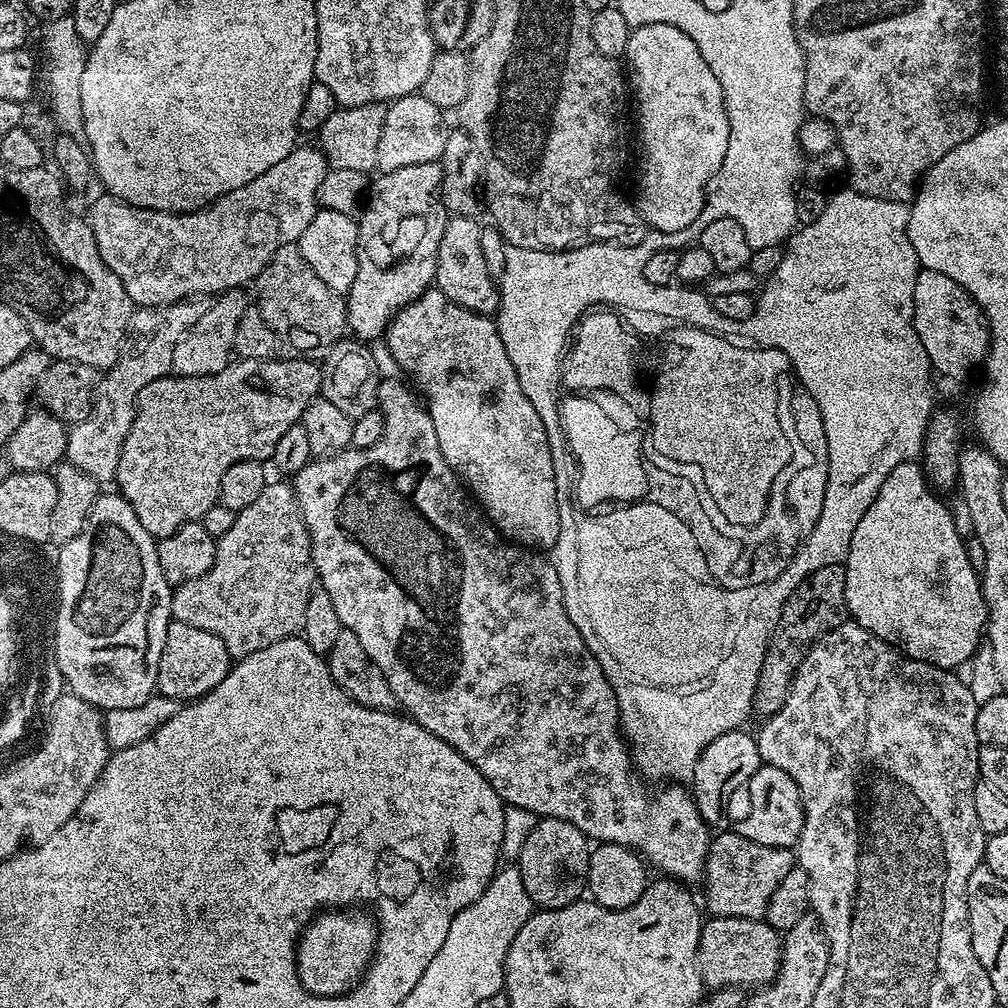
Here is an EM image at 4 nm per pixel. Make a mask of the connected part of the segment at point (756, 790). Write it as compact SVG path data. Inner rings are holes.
M764 764L749 778L747 792L748 813L734 824L735 831L739 832L742 838L750 838L750 842L775 848L792 848L800 843L804 825L804 803L794 778L790 778L786 770Z

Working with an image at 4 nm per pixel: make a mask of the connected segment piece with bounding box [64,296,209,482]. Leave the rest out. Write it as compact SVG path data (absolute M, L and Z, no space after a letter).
M202 296L179 300L173 304L163 304L153 308L137 307L132 313L132 321L120 356L114 367L107 369L99 377L96 398L92 409L82 422L68 428L68 441L64 451L67 463L78 466L85 474L90 474L97 482L115 481L118 458L122 458L122 446L126 434L136 417L136 396L142 394L142 386L172 372L174 346L206 314L209 301Z

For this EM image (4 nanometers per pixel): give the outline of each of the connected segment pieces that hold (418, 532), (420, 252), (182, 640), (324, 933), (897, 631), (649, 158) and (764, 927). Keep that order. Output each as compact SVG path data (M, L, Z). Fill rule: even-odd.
M384 378L380 381L376 399L380 412L384 415L384 433L382 438L378 438L378 442L374 442L374 446L349 446L343 452L313 458L294 477L296 501L300 504L302 518L306 522L306 530L312 543L314 576L319 587L324 588L326 594L330 594L334 610L338 610L341 625L347 631L358 634L362 650L370 654L378 670L382 670L386 682L390 682L390 690L396 695L397 705L411 719L430 730L430 734L454 746L454 750L458 750L458 754L462 754L462 758L473 764L482 774L482 778L486 778L486 782L494 786L505 805L522 806L522 810L530 810L537 818L549 816L562 822L570 822L578 830L582 830L582 834L589 841L621 844L643 857L655 871L657 868L660 871L657 873L678 880L685 886L699 885L704 878L712 836L691 791L684 786L656 786L651 792L646 785L639 784L644 782L638 779L634 771L629 745L620 730L620 711L616 695L602 666L598 666L598 658L588 652L582 634L578 634L578 626L574 626L574 622L570 622L570 614L566 614L566 602L562 594L562 582L558 582L558 570L547 555L521 548L519 544L505 540L489 523L485 513L466 491L456 471L448 465L446 458L442 458L438 434L434 434L434 422L421 397L403 379L400 380Z
M422 162L418 166L402 166L402 170L380 172L371 181L370 195L363 212L358 217L358 275L354 286L346 294L348 328L353 337L364 342L373 342L385 335L392 317L413 298L433 287L438 262L438 246L442 242L442 230L450 218L444 203L440 201L440 183L444 170L439 163Z
M172 620L166 630L166 646L162 646L162 658L158 658L156 692L181 702L198 700L214 690L222 678L226 678L233 663L234 658L218 634L210 634L210 630L198 630L198 626L186 626L186 622Z
M339 908L319 913L305 925L297 941L296 974L299 985L315 996L344 995L367 971L375 957L378 939L375 917L367 911Z
M907 460L890 474L886 474L886 482L882 482L882 490L878 490L878 498L870 502L870 510L862 514L862 522L858 522L858 527L854 530L854 538L850 538L850 554L843 562L843 570L846 574L846 606L849 617L858 626L862 626L868 632L873 632L877 638L891 644L894 648L902 649L905 656L911 660L925 660L927 664L933 664L939 668L949 670L959 669L959 664L967 665L982 644L982 637L988 627L988 610L984 601L984 591L980 585L980 573L974 570L966 556L965 537L960 536L957 521L954 519L953 509L947 508L938 497L937 493L930 487L926 479L926 473L916 460Z
M651 24L633 28L630 42L626 42L623 59L628 60L626 68L630 73L634 124L635 127L636 124L640 127L641 172L640 189L634 195L636 209L649 229L657 232L684 232L690 222L699 220L704 205L704 190L708 187L710 178L714 178L714 174L722 166L722 158L726 158L730 126L722 86L714 70L706 66L706 58L702 58L696 43L674 26Z
M712 916L700 925L698 938L698 970L704 979L704 987L708 990L717 988L739 988L741 990L755 990L769 984L780 969L780 954L782 951L781 933L775 932L766 921L747 920L746 918L726 918Z

